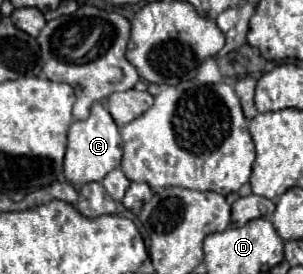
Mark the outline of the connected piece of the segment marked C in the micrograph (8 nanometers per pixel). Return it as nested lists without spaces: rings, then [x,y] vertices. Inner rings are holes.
[[[94,103],[90,109],[90,117],[84,121],[74,121],[68,129],[68,147],[64,157],[64,177],[72,185],[84,185],[92,181],[102,181],[112,169],[116,169],[122,161],[122,139],[118,127],[102,107],[102,103]]]

